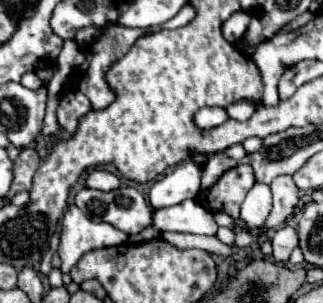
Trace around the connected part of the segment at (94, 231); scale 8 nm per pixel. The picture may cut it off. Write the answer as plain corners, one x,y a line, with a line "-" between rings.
69,205
63,217
63,233
59,243
59,257
63,261
61,271
69,273
71,267
89,251
103,249
103,247
117,247
127,241
127,233
115,229
107,223
93,223
85,217
85,213

